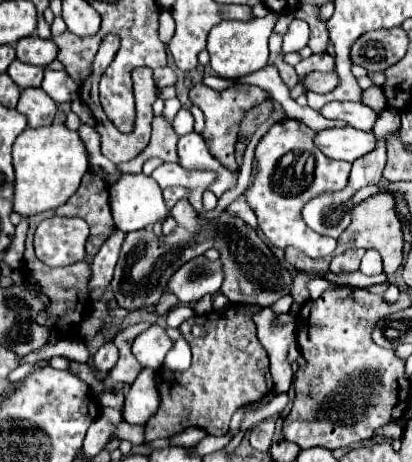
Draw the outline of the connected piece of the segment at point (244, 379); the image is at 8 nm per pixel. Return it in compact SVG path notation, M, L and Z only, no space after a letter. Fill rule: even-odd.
M229 306L223 312L209 312L203 316L193 316L181 326L183 336L193 350L191 368L183 374L161 370L157 376L157 388L161 396L161 406L155 416L145 424L145 442L155 438L171 438L189 426L207 430L213 436L225 436L229 420L235 410L261 400L273 390L273 378L269 372L269 358L265 348L257 338L257 328L251 316ZM199 324L205 328L203 338L195 338L191 328Z

